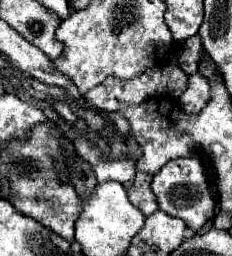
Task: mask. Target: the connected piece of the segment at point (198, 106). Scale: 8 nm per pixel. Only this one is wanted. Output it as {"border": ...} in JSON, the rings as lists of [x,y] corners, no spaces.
{"border":[[[195,73],[195,75],[189,75],[189,81],[187,81],[187,89],[185,93],[179,97],[179,103],[181,103],[181,109],[185,113],[199,113],[211,99],[211,87],[209,87],[209,81],[207,77],[203,77],[201,73]]]}

